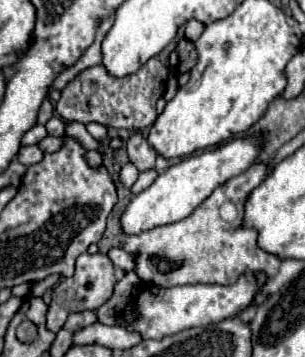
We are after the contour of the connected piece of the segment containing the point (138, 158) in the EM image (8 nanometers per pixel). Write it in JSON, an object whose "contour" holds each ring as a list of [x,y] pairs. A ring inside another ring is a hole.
{"contour":[[[141,132],[131,134],[125,146],[127,146],[129,160],[131,160],[141,172],[155,166],[157,152],[155,152],[155,148],[151,148],[151,144],[147,144],[147,138],[145,138]]]}

